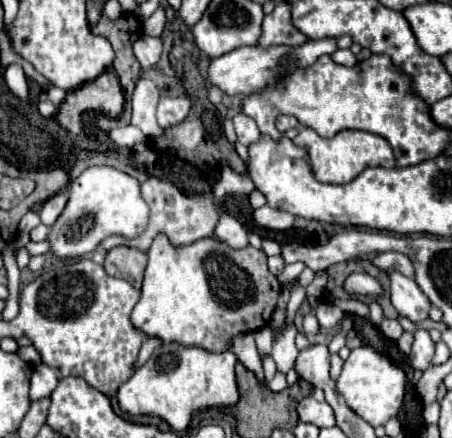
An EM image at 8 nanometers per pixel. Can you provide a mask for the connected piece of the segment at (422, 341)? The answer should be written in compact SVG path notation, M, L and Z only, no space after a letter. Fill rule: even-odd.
M425 329L415 331L413 351L411 351L411 355L409 355L409 359L411 359L411 367L413 367L413 369L427 371L427 369L431 367L433 351L435 351L435 345L433 345L433 341L431 341L429 333L427 333Z

